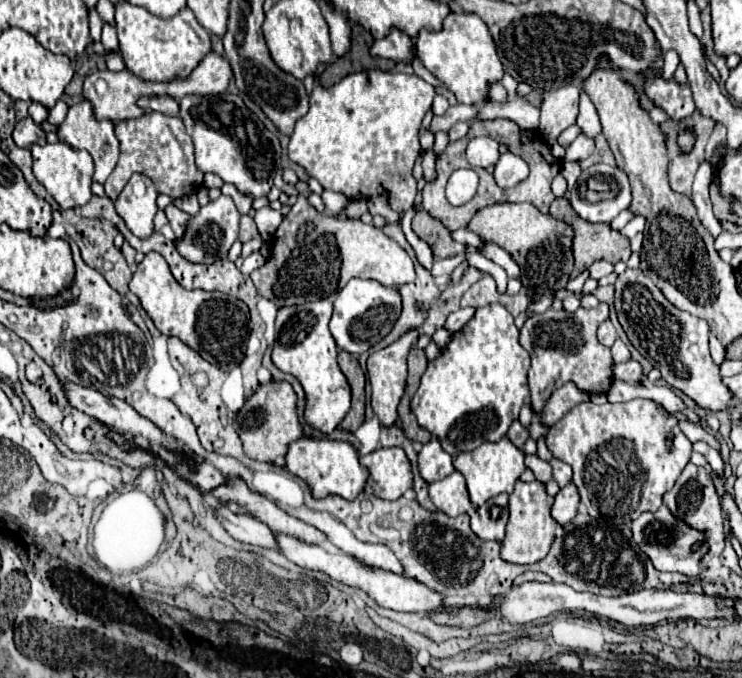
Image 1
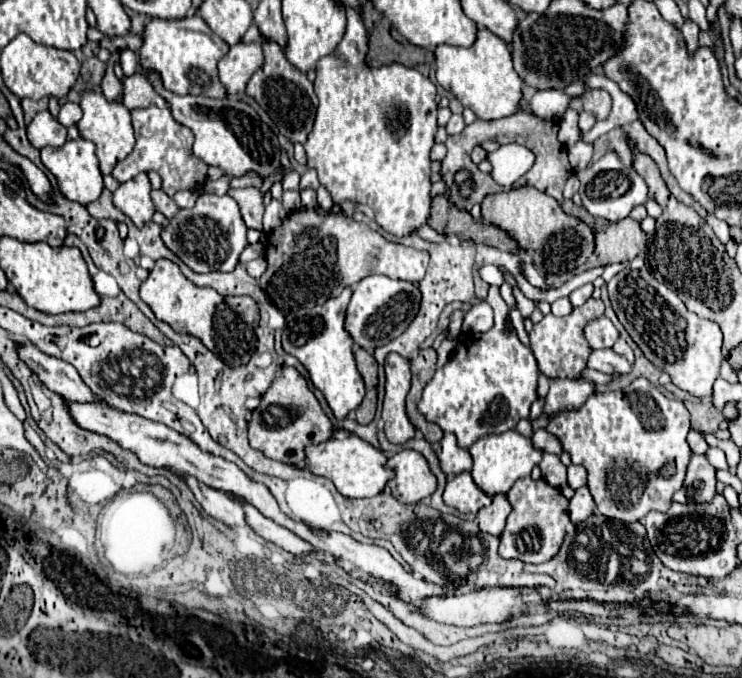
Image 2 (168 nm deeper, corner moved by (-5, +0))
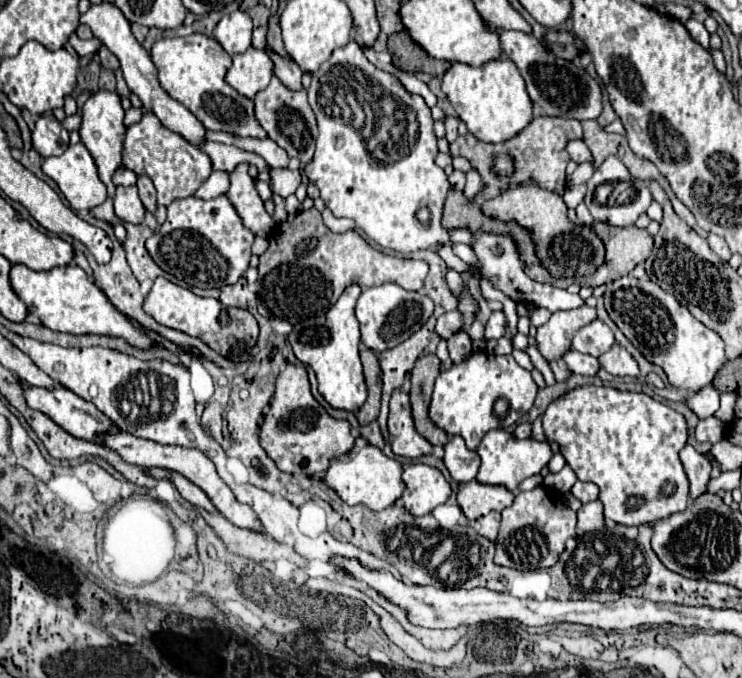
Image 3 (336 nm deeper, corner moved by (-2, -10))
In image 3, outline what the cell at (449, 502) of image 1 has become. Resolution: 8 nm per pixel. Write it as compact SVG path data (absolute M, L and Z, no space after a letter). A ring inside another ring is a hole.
M477 481L461 483L457 491L457 503L469 521L475 521L491 511L503 511L511 505L511 499L513 493L509 493L505 487L481 485Z

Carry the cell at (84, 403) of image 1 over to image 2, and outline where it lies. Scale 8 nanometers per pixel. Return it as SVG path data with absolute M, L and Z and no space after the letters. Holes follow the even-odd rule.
M16 343L18 357L32 369L32 373L54 393L68 401L96 401L94 393L84 385L78 371L62 359L42 353L32 343Z

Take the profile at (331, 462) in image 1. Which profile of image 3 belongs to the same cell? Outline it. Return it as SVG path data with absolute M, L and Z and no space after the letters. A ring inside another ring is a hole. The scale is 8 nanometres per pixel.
M357 443L349 453L331 459L323 481L347 505L365 505L373 511L381 511L391 503L395 503L395 499L399 499L399 495L403 493L401 473L403 473L403 467L399 461L389 459L369 443Z

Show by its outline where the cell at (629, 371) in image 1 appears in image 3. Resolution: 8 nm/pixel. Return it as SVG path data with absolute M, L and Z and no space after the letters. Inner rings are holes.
M567 351L563 361L567 363L567 367L573 371L573 373L579 373L579 375L587 375L587 377L593 377L597 375L597 371L601 369L599 367L599 361L591 355L583 355L583 353L577 353L577 351Z

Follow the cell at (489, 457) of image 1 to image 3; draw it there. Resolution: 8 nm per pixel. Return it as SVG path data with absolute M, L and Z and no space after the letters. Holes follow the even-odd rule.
M495 429L489 431L483 439L481 445L477 447L477 453L481 457L481 467L477 473L477 481L485 483L485 485L501 485L507 491L515 493L519 483L525 477L537 475L551 459L551 447L547 443L539 443L535 439L515 439L515 435L503 431L503 429Z

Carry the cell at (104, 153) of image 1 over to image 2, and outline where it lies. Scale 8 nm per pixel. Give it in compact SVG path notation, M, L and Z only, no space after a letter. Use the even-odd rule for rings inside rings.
M86 91L82 95L80 107L84 115L78 121L78 131L84 139L96 145L96 155L100 159L100 171L104 175L110 175L114 165L122 161L134 147L134 129L130 123L130 111L124 107L122 101L108 101L102 93L96 93L96 91Z

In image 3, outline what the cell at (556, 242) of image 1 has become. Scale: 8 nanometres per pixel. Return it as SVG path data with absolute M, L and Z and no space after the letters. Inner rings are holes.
M521 185L505 191L491 201L485 201L481 205L481 211L487 217L499 221L513 221L529 229L531 239L535 243L535 253L553 277L573 279L575 275L587 275L589 271L595 271L603 263L605 249L601 239L591 229L575 225L567 219L567 205L563 203L561 195L543 191L535 185Z

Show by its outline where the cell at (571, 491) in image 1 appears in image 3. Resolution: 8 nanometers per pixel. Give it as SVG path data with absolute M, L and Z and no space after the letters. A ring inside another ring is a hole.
M599 501L581 505L581 509L577 511L577 529L581 533L587 533L597 531L599 527L603 527L603 505Z

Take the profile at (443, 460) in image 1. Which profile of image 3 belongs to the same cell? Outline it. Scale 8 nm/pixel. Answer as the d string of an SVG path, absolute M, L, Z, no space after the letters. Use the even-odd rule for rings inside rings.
M457 435L445 445L443 463L457 483L467 483L467 481L473 481L477 475L479 455L475 451L469 451L463 439Z

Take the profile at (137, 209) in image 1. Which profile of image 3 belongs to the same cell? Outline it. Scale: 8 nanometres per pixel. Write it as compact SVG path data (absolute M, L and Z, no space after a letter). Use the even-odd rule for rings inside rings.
M117 187L115 199L113 199L115 215L121 221L127 223L143 223L145 217L145 207L137 195L137 187Z

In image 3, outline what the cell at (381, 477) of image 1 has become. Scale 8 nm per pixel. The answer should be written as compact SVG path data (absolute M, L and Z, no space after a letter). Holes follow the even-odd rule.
M411 463L405 467L403 483L405 491L401 501L411 515L427 515L451 495L451 487L441 471L423 463Z

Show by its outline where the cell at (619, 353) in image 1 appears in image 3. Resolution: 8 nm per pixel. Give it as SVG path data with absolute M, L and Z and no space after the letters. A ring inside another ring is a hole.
M615 343L607 353L603 353L599 357L599 363L605 371L619 375L619 377L637 377L639 375L637 361L619 343Z

